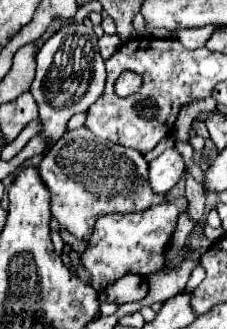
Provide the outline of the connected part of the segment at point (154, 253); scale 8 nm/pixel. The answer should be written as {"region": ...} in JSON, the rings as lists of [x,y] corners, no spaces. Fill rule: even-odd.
{"region":[[[165,198],[165,202],[159,202],[149,210],[101,216],[93,226],[93,234],[87,240],[85,252],[81,254],[81,266],[89,272],[91,286],[97,292],[103,292],[107,286],[127,274],[147,278],[149,274],[159,272],[165,266],[165,256],[171,246],[177,218],[181,212],[189,210],[187,206],[187,198]]]}

